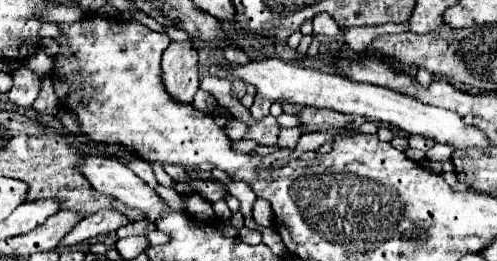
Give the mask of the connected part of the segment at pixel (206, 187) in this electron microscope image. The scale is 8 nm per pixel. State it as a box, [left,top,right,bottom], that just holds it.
[193,180,231,202]

